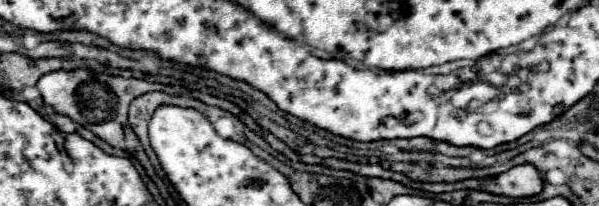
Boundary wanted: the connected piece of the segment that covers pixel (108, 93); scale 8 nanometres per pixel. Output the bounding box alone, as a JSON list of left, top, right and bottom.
[36,70,174,176]

